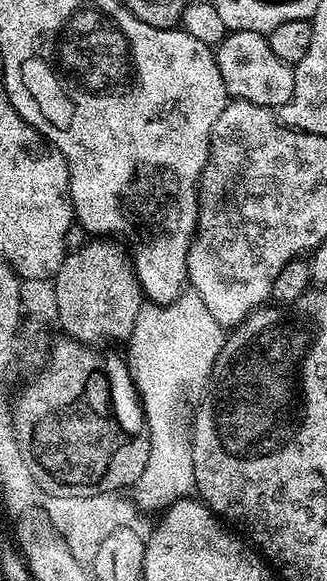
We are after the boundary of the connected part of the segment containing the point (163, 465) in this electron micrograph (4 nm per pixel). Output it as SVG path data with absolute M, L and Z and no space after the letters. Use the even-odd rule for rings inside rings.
M191 290L181 292L173 304L140 309L132 335L126 341L126 363L148 425L150 454L146 470L142 470L130 492L144 512L159 513L175 500L193 495L196 483L186 416L184 420L184 395L188 384L196 384L200 379L201 383L211 373L225 339L225 328L214 322L214 314L206 310L206 302Z

